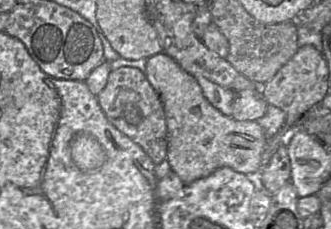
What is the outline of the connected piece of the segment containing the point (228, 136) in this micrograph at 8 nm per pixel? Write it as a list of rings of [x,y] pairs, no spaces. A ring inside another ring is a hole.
[[[164,52],[147,59],[145,75],[159,95],[165,111],[168,128],[166,160],[185,185],[207,177],[221,167],[229,167],[239,173],[257,178],[262,169],[262,153],[267,138],[256,121],[237,121],[231,116],[222,114],[205,98],[196,78],[183,70],[173,58]]]

